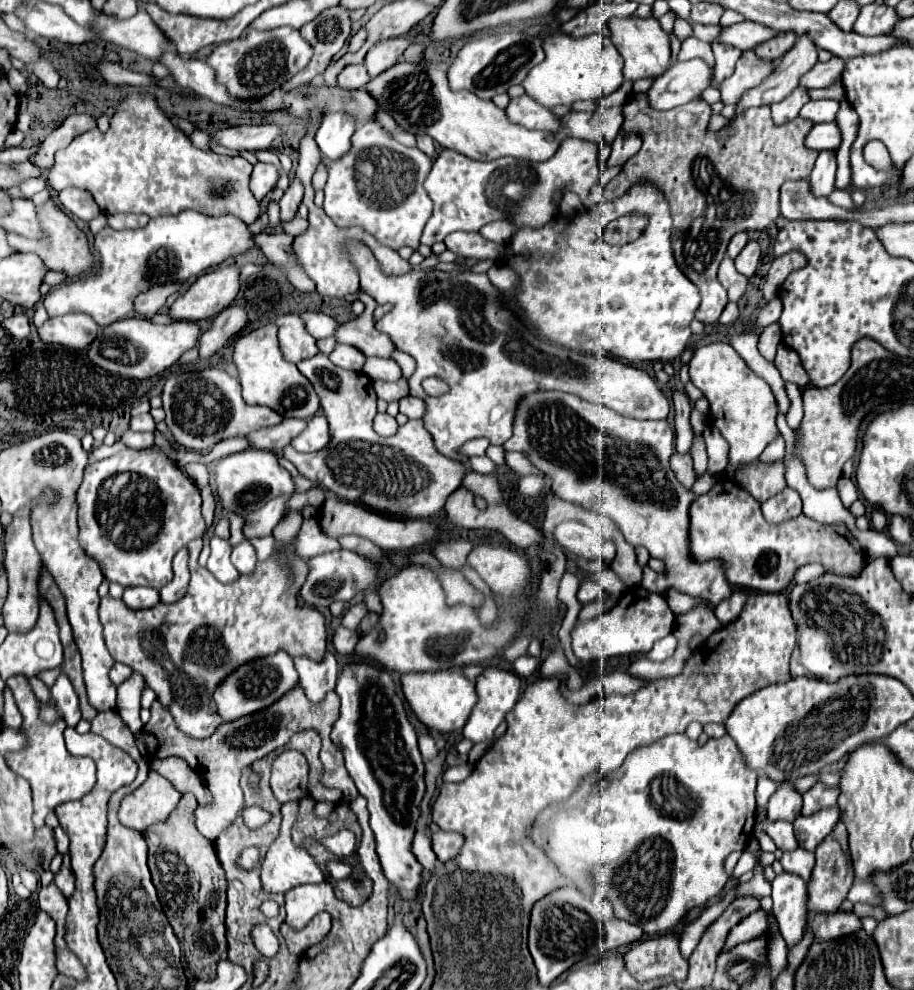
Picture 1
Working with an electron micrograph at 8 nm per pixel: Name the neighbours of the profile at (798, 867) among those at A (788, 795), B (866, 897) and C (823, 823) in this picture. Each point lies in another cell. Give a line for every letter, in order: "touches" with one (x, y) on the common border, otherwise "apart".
A: apart
B: apart
C: touches (806, 848)

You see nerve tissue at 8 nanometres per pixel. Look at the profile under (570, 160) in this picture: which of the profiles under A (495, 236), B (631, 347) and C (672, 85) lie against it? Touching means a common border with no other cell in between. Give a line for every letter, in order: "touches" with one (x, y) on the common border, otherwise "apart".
A: touches (500, 220)
B: touches (537, 226)
C: apart

